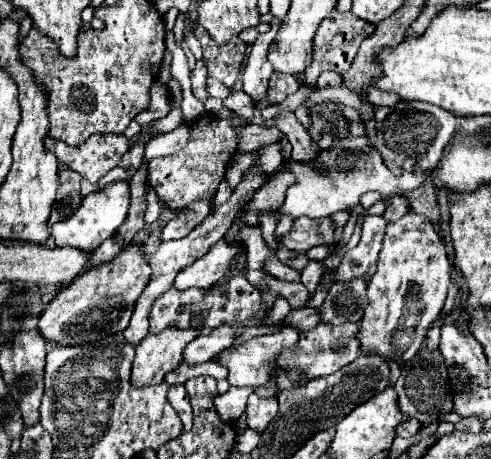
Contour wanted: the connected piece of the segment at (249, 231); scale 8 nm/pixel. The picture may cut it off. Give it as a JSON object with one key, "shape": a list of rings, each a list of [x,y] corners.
{"shape":[[[244,224],[240,228],[240,238],[246,244],[246,268],[248,270],[254,270],[254,266],[264,266],[266,258],[276,254],[276,250],[270,248],[266,244],[266,240],[262,238],[262,232],[260,232],[258,224],[254,224],[254,226]]]}

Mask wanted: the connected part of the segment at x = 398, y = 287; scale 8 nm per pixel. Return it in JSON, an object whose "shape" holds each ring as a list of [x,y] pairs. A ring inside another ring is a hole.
{"shape":[[[410,212],[395,222],[389,222],[386,226],[380,258],[378,258],[378,270],[368,282],[368,292],[366,292],[368,306],[358,332],[362,350],[376,352],[384,358],[398,360],[398,362],[408,362],[412,356],[416,356],[430,322],[434,322],[434,318],[442,312],[448,286],[450,286],[450,272],[452,272],[452,264],[446,252],[446,244],[430,220]]]}

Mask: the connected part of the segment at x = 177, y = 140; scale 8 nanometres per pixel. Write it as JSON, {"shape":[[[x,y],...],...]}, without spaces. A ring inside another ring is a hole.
{"shape":[[[178,126],[176,130],[168,132],[168,134],[160,134],[160,136],[154,136],[146,142],[144,146],[144,156],[146,160],[152,160],[156,156],[168,156],[168,154],[174,154],[182,148],[182,144],[186,144],[186,134],[188,130],[184,126]]]}

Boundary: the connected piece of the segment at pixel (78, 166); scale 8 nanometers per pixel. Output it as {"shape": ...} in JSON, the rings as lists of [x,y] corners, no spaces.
{"shape":[[[96,134],[80,146],[68,146],[60,140],[54,144],[56,158],[92,184],[112,170],[126,152],[128,140],[124,134]]]}

